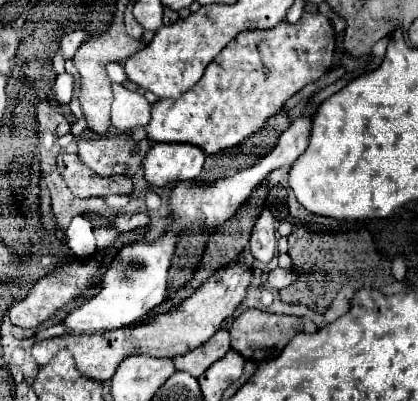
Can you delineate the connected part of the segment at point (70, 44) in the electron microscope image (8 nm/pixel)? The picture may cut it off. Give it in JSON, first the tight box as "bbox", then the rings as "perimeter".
{"bbox":[60,31,88,61],"perimeter":[[[84,31],[68,33],[68,35],[60,41],[60,51],[62,51],[64,59],[66,59],[66,61],[68,61],[68,59],[72,59],[72,57],[74,57],[74,53],[76,53],[76,49],[78,49],[86,39],[88,39],[88,35],[86,35]]]}

